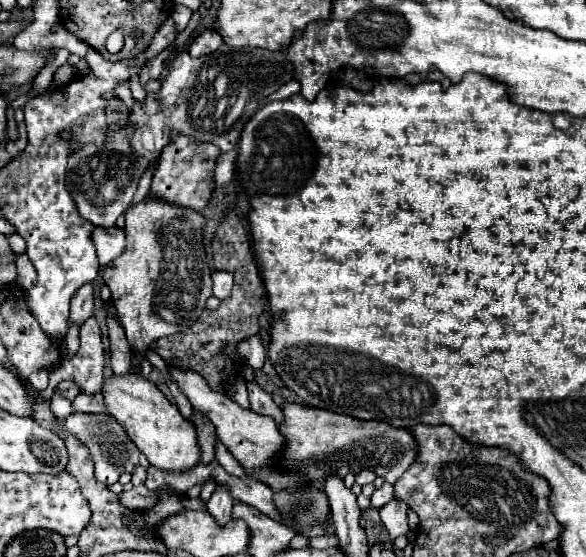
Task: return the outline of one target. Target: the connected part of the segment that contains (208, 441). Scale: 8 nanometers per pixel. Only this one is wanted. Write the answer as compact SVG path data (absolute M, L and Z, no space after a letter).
M198 412L192 414L196 422L196 432L198 432L198 446L202 450L202 462L208 464L214 460L214 446L216 446L216 432L210 422L206 422L206 416L200 416Z

